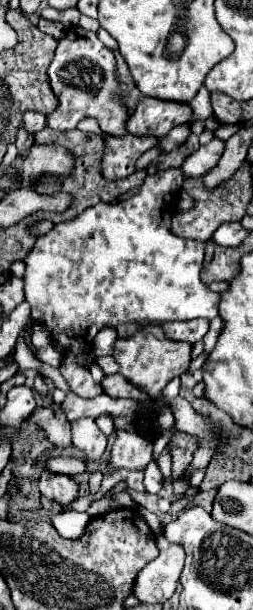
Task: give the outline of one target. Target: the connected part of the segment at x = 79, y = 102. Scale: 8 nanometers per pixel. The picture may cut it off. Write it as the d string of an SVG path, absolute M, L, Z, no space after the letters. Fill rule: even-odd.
M73 27L65 33L55 49L55 59L47 69L51 87L55 97L59 99L59 107L49 115L49 127L57 131L75 129L77 123L85 117L95 117L101 129L109 135L125 135L127 111L117 97L117 79L115 79L115 57L113 53L99 41L99 37L81 27Z

